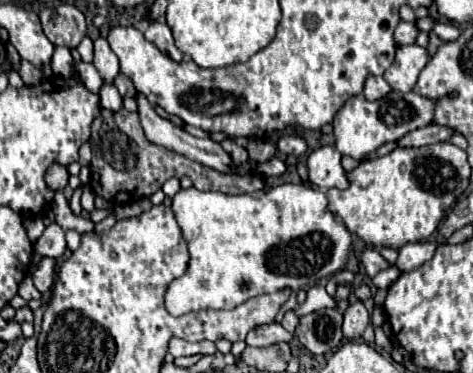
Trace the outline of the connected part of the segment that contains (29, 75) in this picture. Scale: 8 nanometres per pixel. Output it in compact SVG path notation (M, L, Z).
M19 60L19 74L23 78L23 82L27 86L33 86L33 84L39 84L43 78L41 78L41 70L35 68L35 66L29 66L29 62L25 60Z

